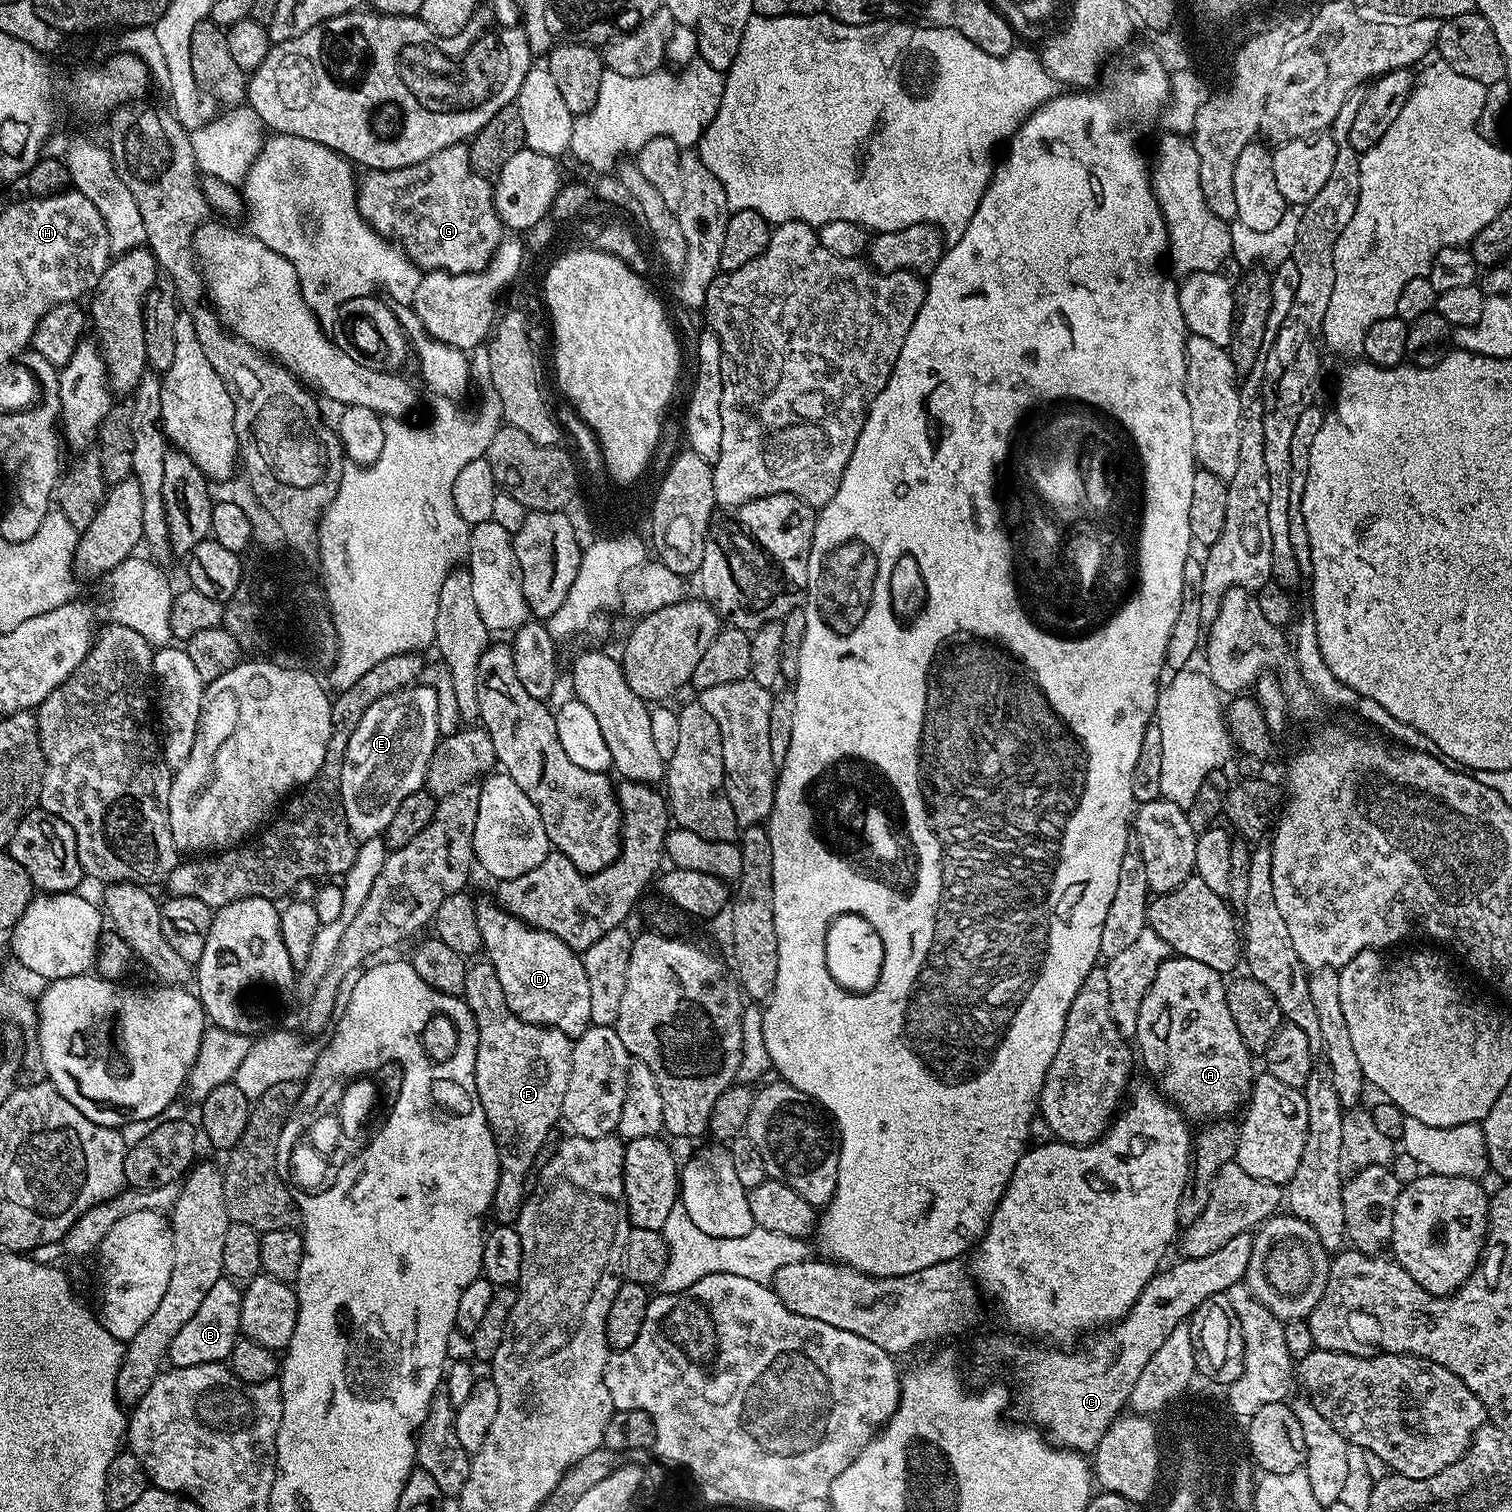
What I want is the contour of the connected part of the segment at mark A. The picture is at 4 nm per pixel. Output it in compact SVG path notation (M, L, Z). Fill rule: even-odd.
M1173 955L1166 962L1162 962L1162 966L1158 966L1154 982L1150 990L1146 990L1142 1006L1138 1010L1134 1044L1137 1044L1135 1047L1138 1049L1139 1063L1141 1060L1145 1070L1152 1075L1153 1082L1157 1084L1153 1085L1160 1095L1175 1104L1189 1121L1213 1122L1231 1117L1231 1112L1236 1107L1239 1109L1252 1095L1254 1056L1248 1051L1247 1044L1231 1017L1225 985L1225 977L1210 970L1210 966L1194 962L1194 958Z

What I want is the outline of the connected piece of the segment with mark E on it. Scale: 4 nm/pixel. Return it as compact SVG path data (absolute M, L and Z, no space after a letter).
M422 683L378 698L362 714L348 739L340 791L348 829L357 841L383 837L402 798L410 798L412 792L424 788L428 763L441 739L437 714L438 698Z

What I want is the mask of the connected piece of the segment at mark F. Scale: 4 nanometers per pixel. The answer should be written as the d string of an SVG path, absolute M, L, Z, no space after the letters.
M487 962L474 963L468 964L462 998L474 1014L478 1034L474 1078L500 1159L498 1186L491 1211L494 1216L496 1212L501 1225L508 1226L520 1215L520 1207L526 1199L524 1183L528 1175L529 1180L533 1175L552 1127L561 1123L574 1040L562 1034L562 1030L531 1024L515 1016L510 1006L506 1006L506 994L502 994L502 982L498 982L494 966Z

